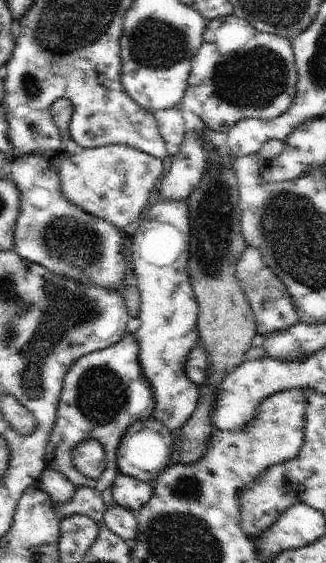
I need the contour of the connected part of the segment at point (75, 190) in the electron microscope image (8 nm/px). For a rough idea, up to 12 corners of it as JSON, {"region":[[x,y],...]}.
{"region":[[74,106],[50,114],[61,135],[62,195],[124,229],[164,173],[129,145],[78,145]]}

